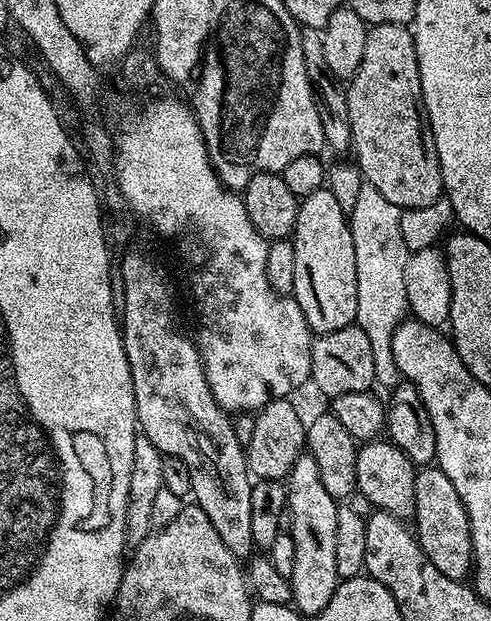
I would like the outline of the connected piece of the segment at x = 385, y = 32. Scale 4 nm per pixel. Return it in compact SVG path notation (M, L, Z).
M378 23L369 26L366 49L362 52L362 65L358 65L358 73L347 84L346 94L352 134L351 150L356 151L354 162L364 176L364 182L374 185L374 189L378 189L386 201L394 201L394 205L401 209L422 209L422 205L434 205L434 201L444 195L442 169L422 114L416 42L405 24Z

